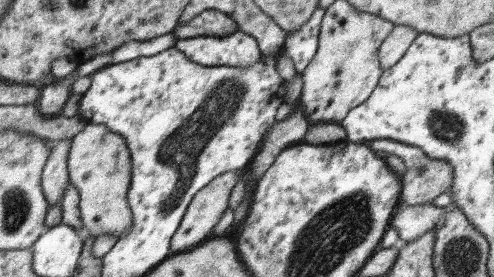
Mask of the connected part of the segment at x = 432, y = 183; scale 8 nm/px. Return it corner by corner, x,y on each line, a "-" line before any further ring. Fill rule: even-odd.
376,139
370,141
368,146
376,151
384,151
389,155
396,155
404,161
406,165
406,173
401,179
400,202
406,205
430,204
438,195
448,192
452,185
452,167
444,160
435,160
429,158
424,153
424,150
412,145
404,145
398,140

